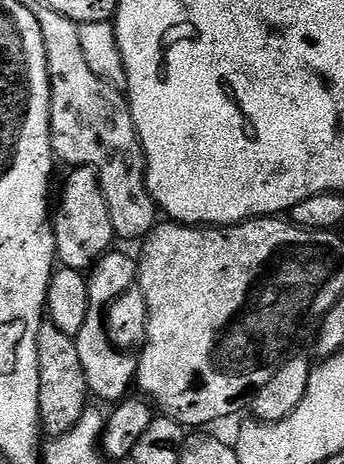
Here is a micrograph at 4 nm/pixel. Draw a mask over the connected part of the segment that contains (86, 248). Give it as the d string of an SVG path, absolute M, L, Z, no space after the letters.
M75 167L69 174L62 187L62 200L57 200L52 215L54 254L61 266L86 273L113 248L110 246L116 243L116 236L97 173L90 167Z

